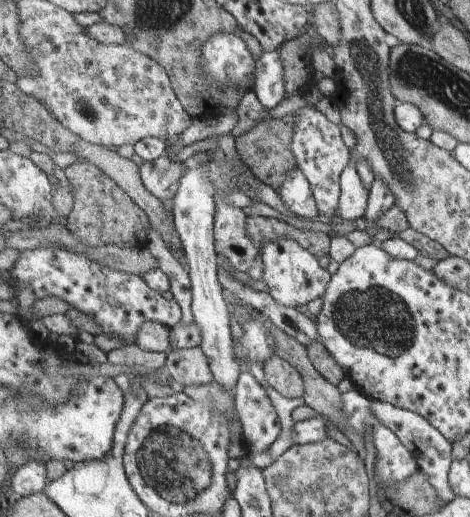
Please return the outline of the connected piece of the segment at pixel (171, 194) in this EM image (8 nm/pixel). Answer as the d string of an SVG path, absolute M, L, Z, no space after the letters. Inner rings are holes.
M165 154L154 161L144 161L140 165L140 177L157 198L173 204L183 175L187 172L186 164L187 162L178 162Z

